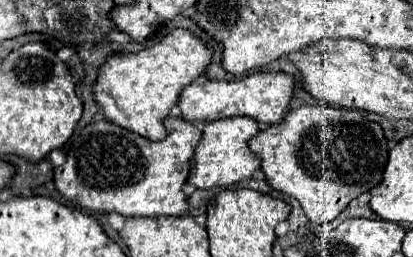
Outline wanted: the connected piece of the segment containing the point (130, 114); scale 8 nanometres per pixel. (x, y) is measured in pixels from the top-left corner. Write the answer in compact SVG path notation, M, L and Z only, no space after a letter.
M175 29L171 31L165 39L161 39L159 43L155 43L153 47L147 47L139 53L131 53L131 55L115 55L109 57L101 69L99 69L99 79L95 85L95 101L103 107L103 115L105 119L131 129L151 141L159 141L167 137L165 131L165 117L169 117L171 109L177 105L181 91L191 85L195 79L199 79L201 75L205 75L207 67L211 65L213 59L213 49L209 49L201 39L197 39L193 33L185 31L185 29Z

